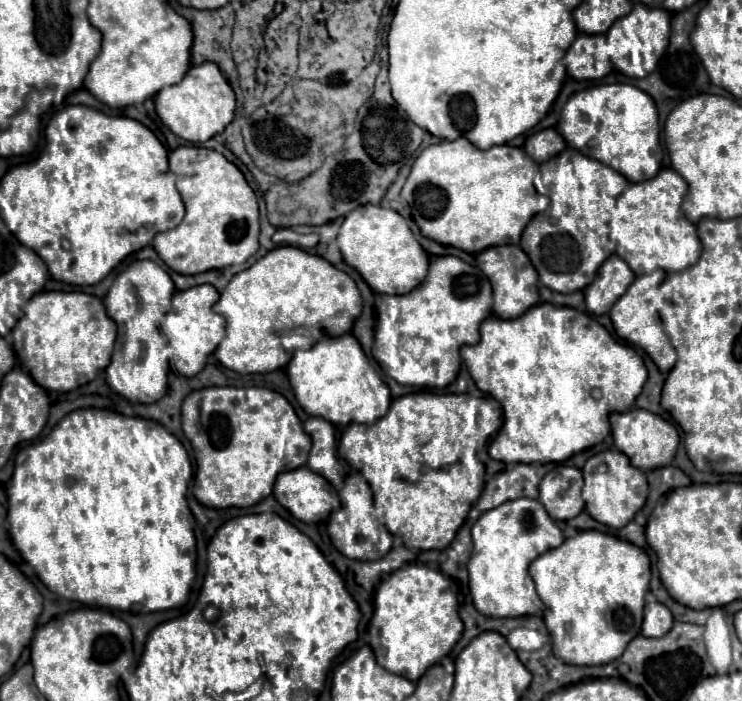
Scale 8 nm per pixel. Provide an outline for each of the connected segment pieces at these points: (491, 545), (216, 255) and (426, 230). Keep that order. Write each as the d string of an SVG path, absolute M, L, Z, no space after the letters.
M517 498L483 512L473 526L473 554L467 564L469 590L475 608L485 616L495 618L541 616L545 606L535 592L527 568L539 554L557 548L561 542L563 532L547 510L543 510L539 500Z
M181 145L169 152L169 170L177 178L177 190L185 202L187 214L183 222L167 232L159 232L152 246L159 258L179 274L199 274L213 268L225 268L231 264L243 264L259 248L259 208L251 186L243 172L231 164L223 154L198 145Z
M457 138L457 140L453 140L453 142L445 140L445 142L439 142L439 144L431 144L431 146L427 146L427 148L425 148L425 150L417 156L417 160L415 160L415 162L413 162L413 166L411 166L409 178L407 178L407 182L405 182L403 190L401 190L401 198L403 198L409 206L411 206L413 220L419 224L419 228L421 228L421 234L423 234L423 236L433 238L433 240L435 240L435 242L439 242L439 244L455 246L455 248L459 248L459 250L465 250L465 252L475 254L475 252L481 252L481 250L491 248L491 246L519 244L521 232L523 232L523 228L527 226L527 222L529 222L529 220L533 220L537 214L541 214L541 212L545 212L545 210L549 208L549 204L551 204L551 198L549 198L549 196L551 196L549 184L551 184L553 176L543 176L540 165L542 182L533 183L533 178L535 178L535 170L537 170L535 160L533 160L529 154L523 154L523 150L521 150L521 148L515 148L515 146L507 146L507 144L503 144L493 146L493 148L489 148L489 150L479 150L479 148L475 148L471 142L467 142L467 138Z

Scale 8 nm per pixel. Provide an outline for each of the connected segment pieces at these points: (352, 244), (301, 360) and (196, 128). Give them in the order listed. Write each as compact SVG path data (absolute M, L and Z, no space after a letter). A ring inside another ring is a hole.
M375 204L357 206L345 216L337 236L337 246L345 262L353 266L375 292L407 294L427 276L427 252L415 240L405 218L391 208L381 208Z
M353 334L331 336L317 342L309 350L297 350L287 364L287 374L295 398L303 410L311 416L321 416L331 424L373 424L387 414L391 404L387 384L369 364L361 344Z
M203 62L199 66L191 66L189 72L185 74L185 78L179 84L163 88L155 96L155 108L157 108L157 114L163 120L163 124L173 134L177 134L177 136L181 136L183 140L189 140L189 142L207 142L215 134L221 134L227 128L227 124L233 122L233 118L235 118L235 92L229 86L227 78L223 76L223 72L219 70L219 66L215 62Z

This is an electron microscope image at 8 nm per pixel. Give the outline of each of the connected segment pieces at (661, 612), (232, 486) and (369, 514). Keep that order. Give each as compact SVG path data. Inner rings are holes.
M647 602L645 604L645 620L643 620L643 636L651 636L651 638L659 638L663 634L667 634L673 626L673 614L671 610L661 604L661 602Z
M211 386L203 390L193 390L181 406L183 432L193 446L193 456L197 464L197 474L193 482L195 498L209 508L229 508L229 506L253 506L273 492L273 482L279 472L293 470L307 464L307 454L311 450L311 438L307 438L301 420L297 418L293 406L277 392L267 388L233 388L233 386Z
M353 474L345 480L339 492L341 508L329 516L327 532L333 546L347 558L355 560L379 560L391 550L393 534L373 516L373 494L367 480L361 474Z

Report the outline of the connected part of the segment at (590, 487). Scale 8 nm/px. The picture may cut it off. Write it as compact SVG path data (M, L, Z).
M605 450L591 456L581 472L585 478L585 508L597 522L609 528L623 528L625 524L629 524L647 500L649 486L645 474L641 470L635 470L635 466L631 466L631 462L627 462L627 456L619 454L619 450Z

